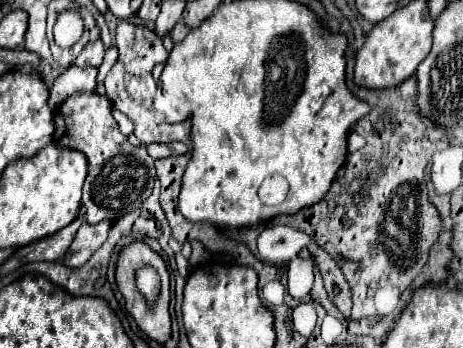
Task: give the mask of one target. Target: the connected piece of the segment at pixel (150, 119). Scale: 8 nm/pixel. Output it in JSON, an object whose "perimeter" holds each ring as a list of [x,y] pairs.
{"perimeter":[[[121,21],[117,25],[117,49],[119,49],[119,59],[117,65],[111,69],[111,73],[105,77],[105,97],[109,103],[113,103],[115,109],[123,111],[135,125],[135,137],[139,143],[149,145],[149,143],[173,143],[173,141],[183,141],[191,145],[189,141],[189,125],[169,125],[163,115],[159,115],[153,107],[153,93],[155,93],[155,81],[151,77],[151,71],[157,63],[167,61],[167,51],[161,43],[161,37],[151,31],[145,25],[131,25],[127,21]]]}

